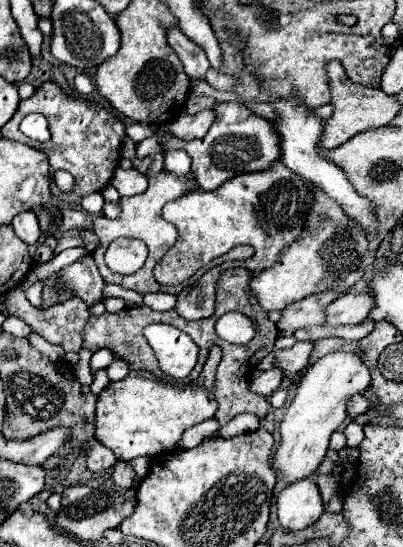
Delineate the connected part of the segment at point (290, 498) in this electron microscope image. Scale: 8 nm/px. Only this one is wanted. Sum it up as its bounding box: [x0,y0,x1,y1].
[278,479,324,531]

